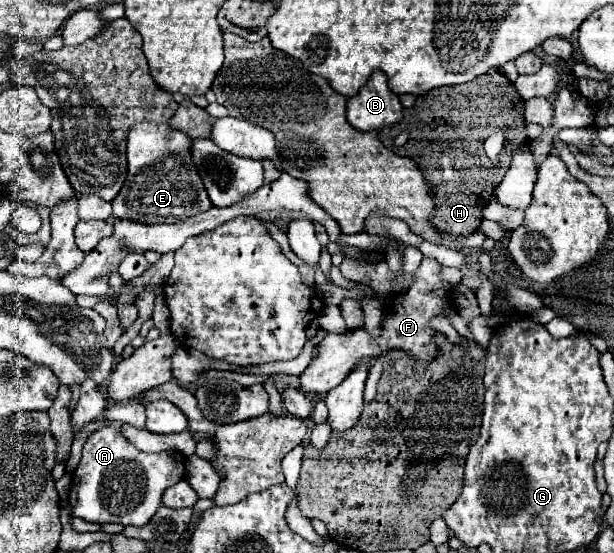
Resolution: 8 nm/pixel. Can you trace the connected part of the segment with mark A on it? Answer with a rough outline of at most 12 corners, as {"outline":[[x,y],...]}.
{"outline":[[119,428],[93,432],[71,512],[145,526],[183,480],[177,450],[139,452]]}

